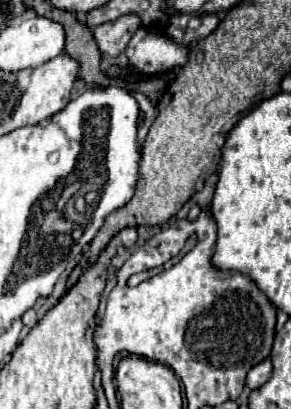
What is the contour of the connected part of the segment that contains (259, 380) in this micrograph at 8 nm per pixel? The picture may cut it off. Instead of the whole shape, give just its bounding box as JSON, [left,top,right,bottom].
[247,359,271,391]

